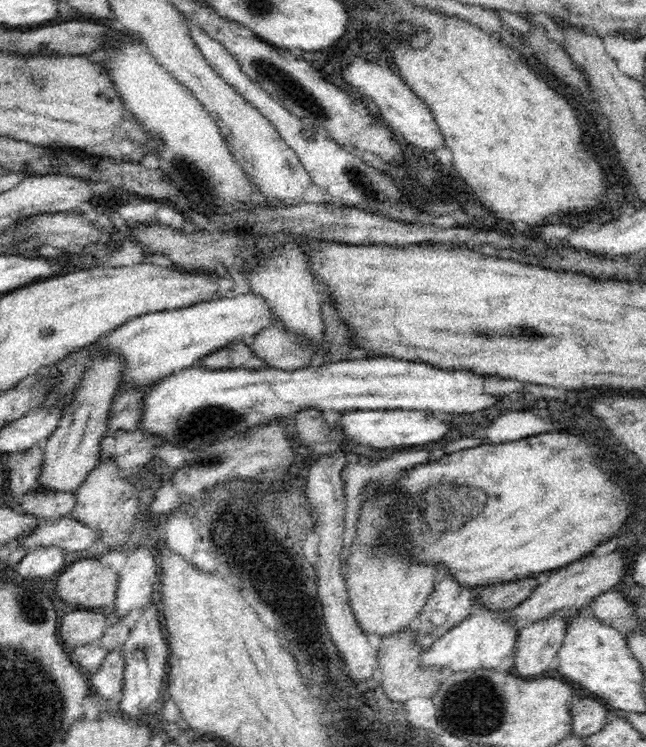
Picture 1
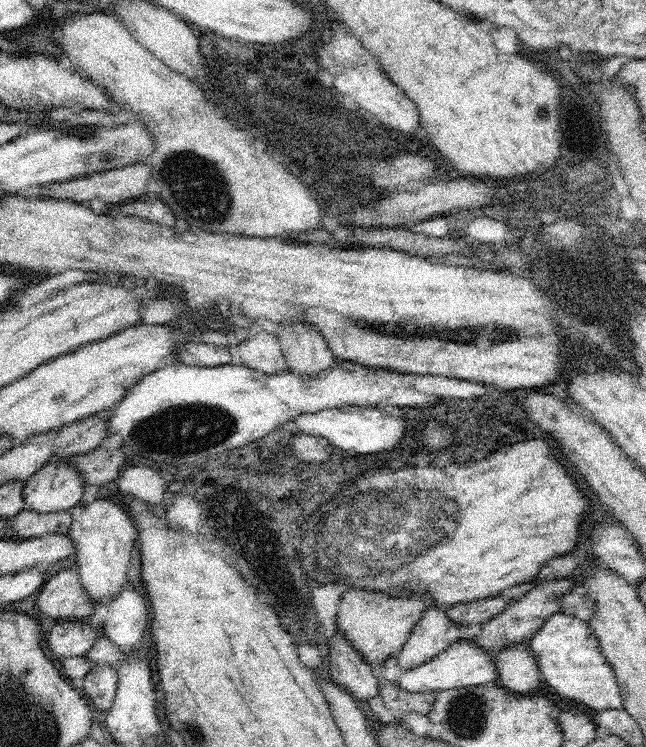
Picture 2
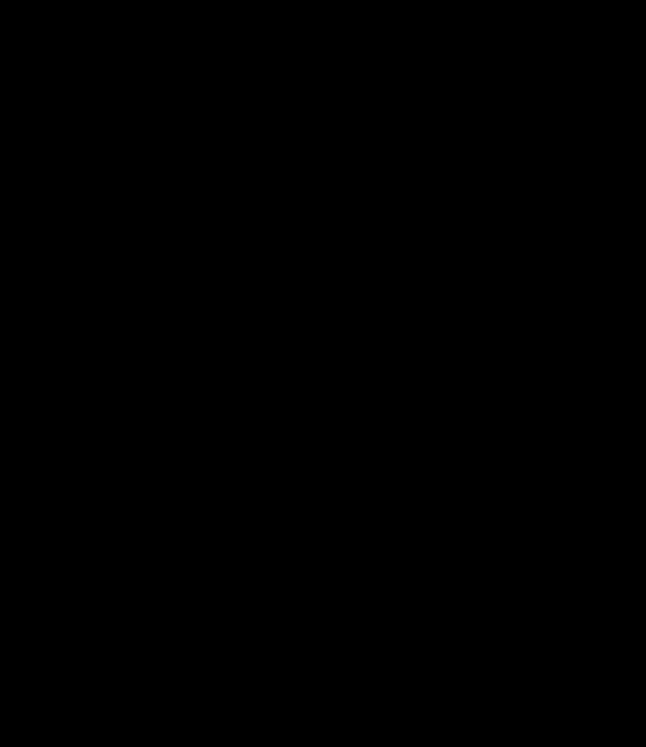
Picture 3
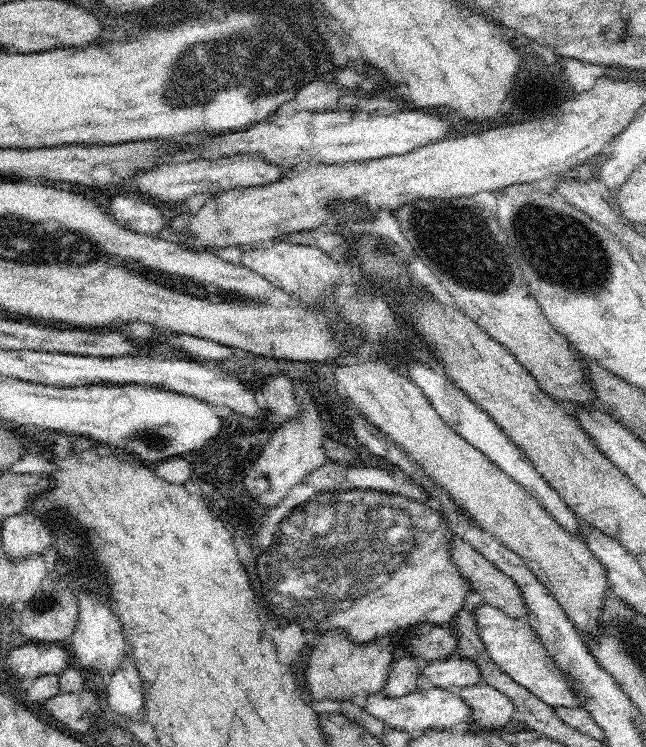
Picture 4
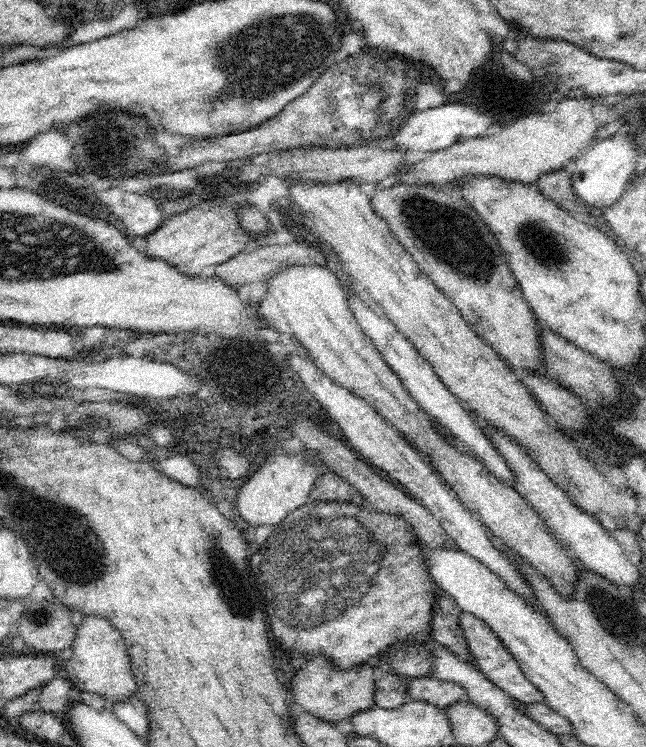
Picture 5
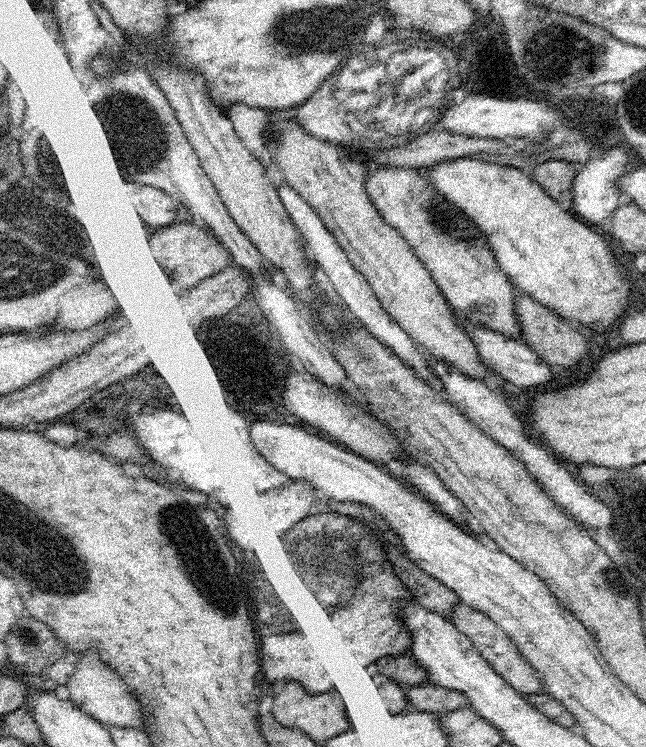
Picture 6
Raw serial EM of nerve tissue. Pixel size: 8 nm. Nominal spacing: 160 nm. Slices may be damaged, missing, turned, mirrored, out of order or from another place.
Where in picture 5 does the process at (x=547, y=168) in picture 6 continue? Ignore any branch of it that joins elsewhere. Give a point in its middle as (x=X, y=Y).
(x=558, y=186)

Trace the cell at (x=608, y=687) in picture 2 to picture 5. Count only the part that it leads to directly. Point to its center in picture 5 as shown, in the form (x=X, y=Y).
(x=493, y=661)

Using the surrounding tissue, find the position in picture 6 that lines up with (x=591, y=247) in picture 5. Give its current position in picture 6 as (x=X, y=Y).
(x=602, y=241)

